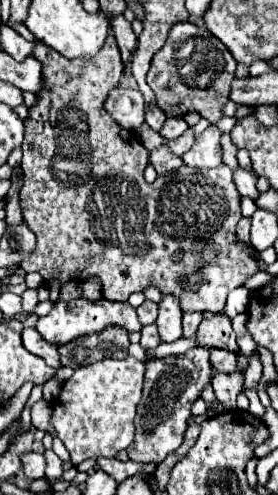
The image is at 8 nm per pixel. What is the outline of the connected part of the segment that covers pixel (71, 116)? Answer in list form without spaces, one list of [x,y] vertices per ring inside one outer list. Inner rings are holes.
[[[109,32],[103,48],[93,58],[69,60],[69,58],[49,50],[49,46],[37,46],[37,44],[35,44],[33,56],[43,66],[43,70],[41,70],[43,90],[37,94],[37,102],[29,108],[29,116],[23,120],[23,124],[25,124],[25,140],[21,144],[23,146],[23,160],[21,160],[23,186],[19,190],[19,204],[21,204],[21,212],[23,212],[25,224],[37,236],[37,248],[29,254],[29,258],[25,258],[21,262],[21,268],[25,272],[39,272],[47,286],[51,282],[59,282],[63,286],[69,280],[85,282],[87,276],[97,276],[101,280],[101,284],[103,284],[103,298],[107,298],[107,300],[127,300],[129,294],[133,294],[133,292],[145,292],[145,288],[157,286],[161,294],[171,294],[171,296],[175,296],[181,302],[181,312],[221,312],[223,306],[225,306],[227,294],[233,288],[243,286],[243,282],[257,272],[257,260],[255,260],[253,252],[247,250],[235,238],[235,226],[241,220],[241,208],[239,208],[241,196],[239,196],[239,192],[237,192],[237,188],[233,184],[231,168],[229,166],[217,166],[217,168],[189,168],[189,166],[181,166],[175,172],[169,172],[165,176],[157,176],[157,180],[153,184],[145,182],[145,178],[143,178],[145,146],[141,146],[141,142],[137,142],[137,134],[135,132],[121,128],[105,110],[107,94],[113,88],[119,86],[119,78],[121,78],[121,72],[123,72],[123,62],[121,62],[117,40],[115,40],[113,32]]]

